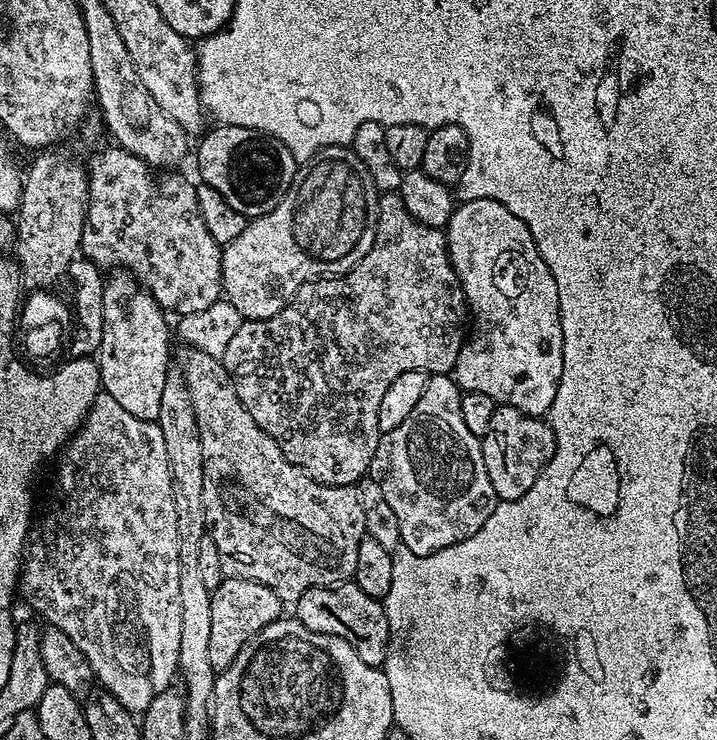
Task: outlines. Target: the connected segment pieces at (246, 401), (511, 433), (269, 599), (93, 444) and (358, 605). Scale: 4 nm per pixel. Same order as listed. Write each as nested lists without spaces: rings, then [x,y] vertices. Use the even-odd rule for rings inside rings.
[[[386,192],[380,196],[378,202],[378,222],[376,223],[376,237],[374,238],[374,246],[366,254],[366,258],[362,258],[354,267],[352,267],[345,276],[330,276],[322,280],[311,280],[308,284],[303,284],[294,294],[294,298],[282,310],[278,310],[278,314],[274,314],[265,320],[245,320],[242,326],[238,326],[238,334],[234,334],[234,339],[230,341],[230,346],[226,346],[226,354],[222,357],[224,368],[232,376],[234,382],[234,390],[238,390],[238,398],[242,402],[242,406],[246,406],[246,410],[250,410],[250,418],[254,418],[254,422],[258,422],[258,426],[262,430],[266,430],[266,434],[270,434],[270,438],[274,438],[274,442],[278,442],[278,446],[282,450],[282,454],[290,463],[296,464],[310,478],[317,480],[319,484],[333,484],[339,488],[347,488],[355,485],[357,482],[368,476],[368,467],[374,458],[374,450],[378,450],[378,442],[382,435],[378,426],[378,406],[382,406],[382,398],[386,395],[386,389],[390,386],[390,382],[394,382],[394,378],[398,378],[398,374],[406,374],[410,370],[418,370],[419,372],[427,372],[429,374],[448,374],[455,369],[456,359],[460,353],[460,348],[466,339],[466,321],[469,319],[468,301],[464,299],[464,291],[460,285],[458,274],[452,268],[452,260],[448,257],[448,238],[441,229],[431,228],[430,226],[422,226],[422,222],[418,222],[414,218],[410,218],[410,212],[406,210],[406,206],[402,206],[402,198],[399,192]]]
[[[501,404],[490,418],[490,430],[486,430],[482,437],[480,449],[497,501],[517,500],[526,494],[526,490],[530,490],[530,486],[534,486],[538,474],[542,474],[550,462],[556,449],[554,430],[548,425],[547,419]]]
[[[228,576],[220,581],[217,588],[212,591],[212,601],[210,602],[210,666],[214,666],[216,673],[226,671],[230,662],[234,662],[234,658],[238,658],[242,646],[246,646],[246,642],[250,642],[250,638],[254,638],[254,634],[258,634],[266,626],[281,619],[280,608],[282,608],[282,601],[278,598],[278,594],[274,594],[274,590],[270,590],[270,586],[262,586],[262,582],[254,582],[241,576]]]
[[[101,390],[94,398],[84,423],[76,430],[75,436],[60,449],[56,464],[56,485],[52,497],[44,508],[44,513],[29,527],[24,545],[24,558],[20,561],[18,592],[40,616],[48,619],[53,628],[62,630],[74,646],[90,662],[93,677],[102,683],[103,691],[108,692],[128,712],[142,714],[162,694],[162,690],[173,687],[178,676],[178,646],[182,642],[182,601],[178,586],[178,514],[174,514],[174,486],[170,478],[170,458],[166,458],[166,442],[162,439],[160,425],[154,420],[134,418],[115,398],[110,398]]]
[[[345,582],[326,588],[311,588],[302,593],[294,602],[295,619],[302,626],[318,634],[330,634],[342,638],[354,646],[358,658],[375,668],[383,665],[388,649],[388,619],[381,601],[362,594],[355,582]]]

